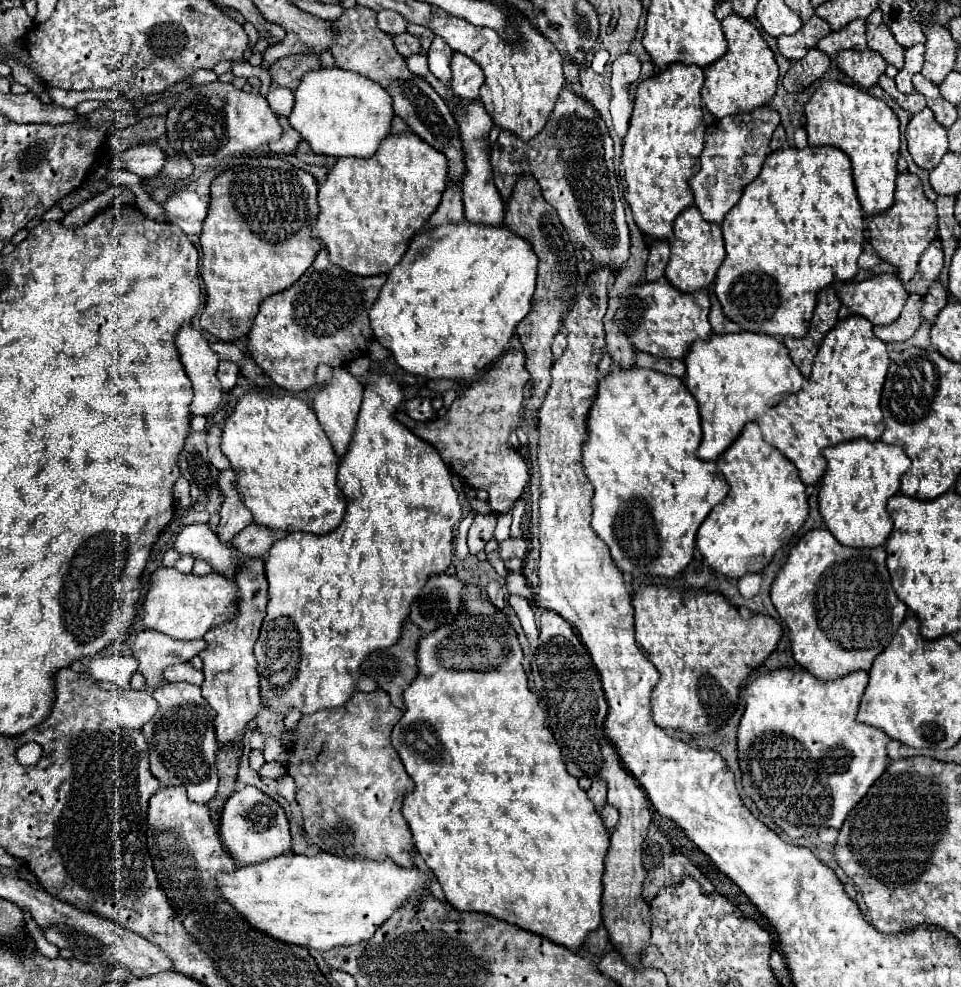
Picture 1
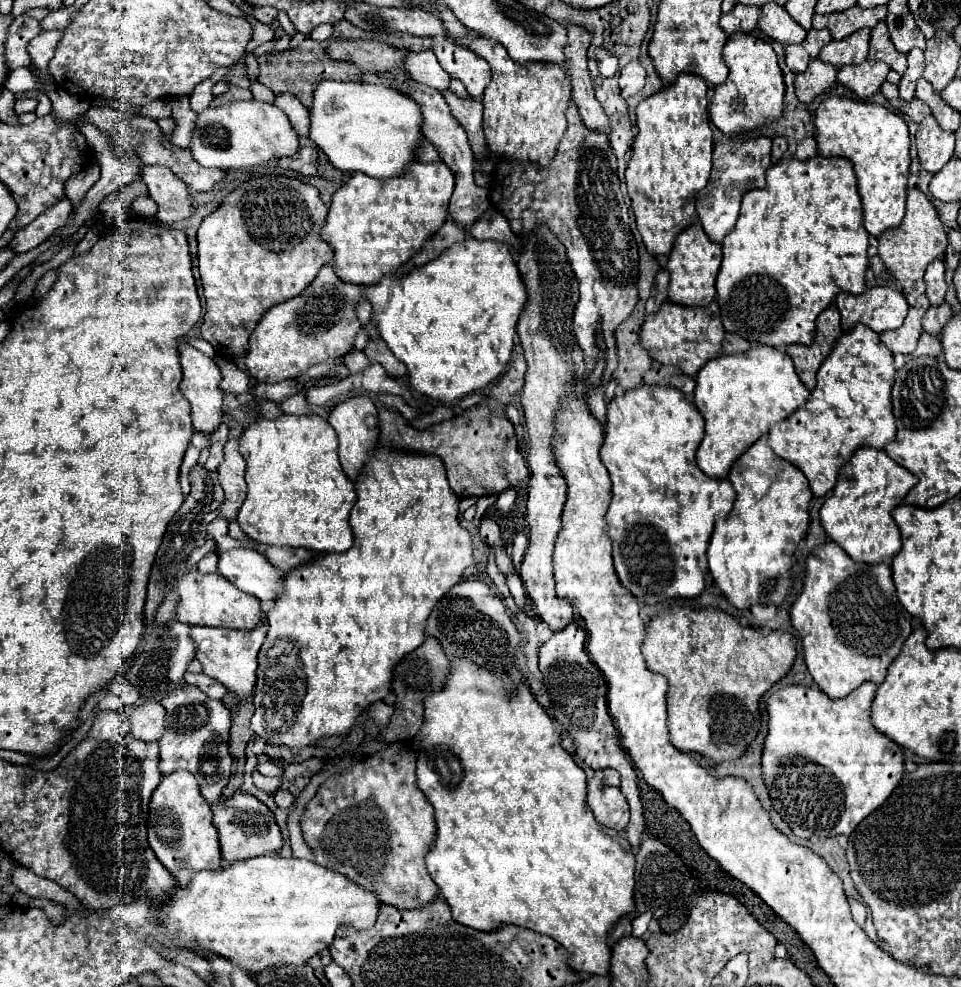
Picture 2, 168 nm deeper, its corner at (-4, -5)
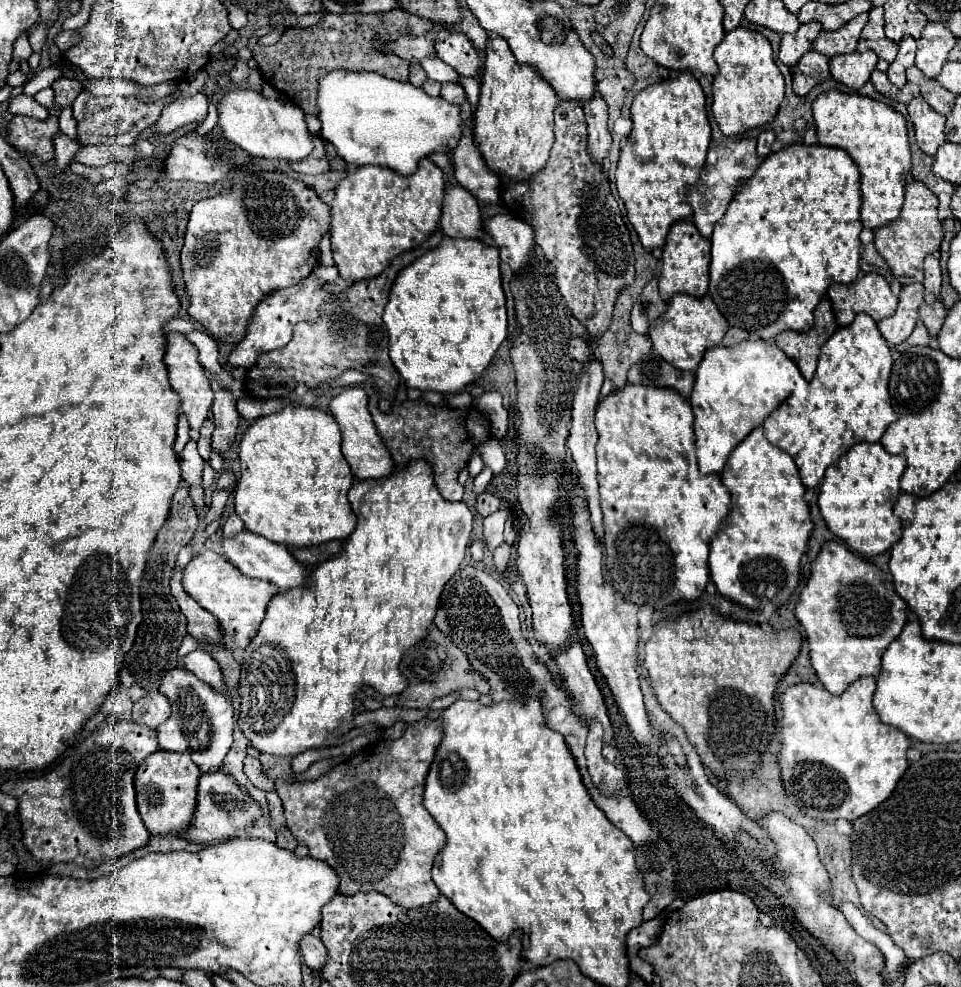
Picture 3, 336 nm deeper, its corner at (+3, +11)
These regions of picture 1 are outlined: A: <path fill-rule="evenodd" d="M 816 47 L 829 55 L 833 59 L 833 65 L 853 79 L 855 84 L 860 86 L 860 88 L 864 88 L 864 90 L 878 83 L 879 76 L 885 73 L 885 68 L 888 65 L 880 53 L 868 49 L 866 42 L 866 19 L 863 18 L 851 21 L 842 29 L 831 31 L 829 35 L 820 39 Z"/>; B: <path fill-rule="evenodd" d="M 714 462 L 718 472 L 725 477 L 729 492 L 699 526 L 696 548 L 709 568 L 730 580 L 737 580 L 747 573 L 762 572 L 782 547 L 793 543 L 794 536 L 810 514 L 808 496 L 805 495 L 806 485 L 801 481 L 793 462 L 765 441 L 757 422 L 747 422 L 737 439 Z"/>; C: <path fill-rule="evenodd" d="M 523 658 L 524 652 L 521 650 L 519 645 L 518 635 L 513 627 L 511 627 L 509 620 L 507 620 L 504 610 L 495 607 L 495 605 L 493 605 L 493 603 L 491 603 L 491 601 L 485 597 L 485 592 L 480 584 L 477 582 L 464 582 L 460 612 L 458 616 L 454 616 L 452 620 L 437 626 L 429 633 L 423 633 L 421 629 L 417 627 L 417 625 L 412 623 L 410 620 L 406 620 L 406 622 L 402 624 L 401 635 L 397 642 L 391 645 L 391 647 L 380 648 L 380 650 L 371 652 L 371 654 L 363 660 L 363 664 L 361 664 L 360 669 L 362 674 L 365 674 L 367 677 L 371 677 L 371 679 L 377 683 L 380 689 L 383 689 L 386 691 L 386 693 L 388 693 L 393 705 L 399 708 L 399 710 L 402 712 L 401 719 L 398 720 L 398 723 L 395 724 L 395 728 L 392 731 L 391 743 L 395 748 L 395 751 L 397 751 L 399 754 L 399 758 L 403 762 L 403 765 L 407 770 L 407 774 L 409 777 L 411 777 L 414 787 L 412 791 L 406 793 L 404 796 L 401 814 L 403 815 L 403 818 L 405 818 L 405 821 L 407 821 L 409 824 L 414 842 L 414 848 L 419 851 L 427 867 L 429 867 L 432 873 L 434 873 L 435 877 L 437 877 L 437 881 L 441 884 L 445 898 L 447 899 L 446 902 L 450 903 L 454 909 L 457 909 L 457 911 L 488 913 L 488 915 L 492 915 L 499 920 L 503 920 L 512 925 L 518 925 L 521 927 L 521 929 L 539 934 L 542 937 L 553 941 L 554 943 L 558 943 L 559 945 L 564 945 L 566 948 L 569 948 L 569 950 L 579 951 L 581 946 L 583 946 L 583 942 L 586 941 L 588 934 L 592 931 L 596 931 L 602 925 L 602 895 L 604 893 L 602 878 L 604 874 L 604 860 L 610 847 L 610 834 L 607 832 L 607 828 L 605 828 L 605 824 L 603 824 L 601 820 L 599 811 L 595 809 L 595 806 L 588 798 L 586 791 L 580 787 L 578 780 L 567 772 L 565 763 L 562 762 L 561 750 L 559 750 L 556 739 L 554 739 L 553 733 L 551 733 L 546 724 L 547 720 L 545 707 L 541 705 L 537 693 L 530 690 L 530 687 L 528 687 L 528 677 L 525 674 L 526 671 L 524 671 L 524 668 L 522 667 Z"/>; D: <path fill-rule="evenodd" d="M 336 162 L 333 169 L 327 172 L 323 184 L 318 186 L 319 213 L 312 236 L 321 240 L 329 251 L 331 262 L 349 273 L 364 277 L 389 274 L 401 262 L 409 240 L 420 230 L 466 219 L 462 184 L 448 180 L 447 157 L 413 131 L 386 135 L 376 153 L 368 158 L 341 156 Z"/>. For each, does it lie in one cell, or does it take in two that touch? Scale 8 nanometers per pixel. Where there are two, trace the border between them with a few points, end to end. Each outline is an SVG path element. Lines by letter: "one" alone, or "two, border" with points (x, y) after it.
A: two, border (867, 48), (865, 47), (861, 50), (843, 49), (833, 59)
B: one
C: two, border (423, 633), (415, 646), (416, 674), (402, 691), (403, 712)
D: two, border (448, 180), (438, 205), (428, 218), (427, 225)

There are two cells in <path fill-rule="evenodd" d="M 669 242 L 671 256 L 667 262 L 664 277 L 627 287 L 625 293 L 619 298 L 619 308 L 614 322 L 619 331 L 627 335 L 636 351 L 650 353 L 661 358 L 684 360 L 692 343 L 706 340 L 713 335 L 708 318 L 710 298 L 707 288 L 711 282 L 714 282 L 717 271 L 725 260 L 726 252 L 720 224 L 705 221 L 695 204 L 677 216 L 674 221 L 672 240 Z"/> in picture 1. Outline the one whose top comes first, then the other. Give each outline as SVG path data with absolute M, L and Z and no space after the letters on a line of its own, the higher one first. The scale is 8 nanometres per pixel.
M693 204L675 219L672 240L669 242L671 256L664 271L667 281L684 293L707 289L710 283L714 282L726 256L720 224L705 221L699 208Z
M660 277L656 281L644 281L627 287L619 298L614 322L619 331L627 335L636 351L661 358L684 360L692 343L713 335L709 312L710 298L707 289L684 293L669 283L666 277Z

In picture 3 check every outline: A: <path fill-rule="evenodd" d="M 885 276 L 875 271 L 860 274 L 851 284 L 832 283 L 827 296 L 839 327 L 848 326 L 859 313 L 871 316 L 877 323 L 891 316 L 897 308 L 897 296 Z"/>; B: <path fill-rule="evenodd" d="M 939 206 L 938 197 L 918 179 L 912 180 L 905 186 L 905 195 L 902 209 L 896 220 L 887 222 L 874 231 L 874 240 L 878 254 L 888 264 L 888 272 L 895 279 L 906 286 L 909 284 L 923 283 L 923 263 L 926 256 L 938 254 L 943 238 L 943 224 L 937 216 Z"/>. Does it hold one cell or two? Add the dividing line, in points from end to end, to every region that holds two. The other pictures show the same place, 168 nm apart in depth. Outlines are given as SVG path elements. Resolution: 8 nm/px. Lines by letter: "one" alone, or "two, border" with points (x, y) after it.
A: one
B: one

